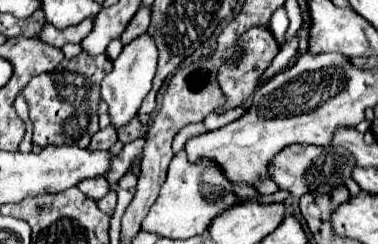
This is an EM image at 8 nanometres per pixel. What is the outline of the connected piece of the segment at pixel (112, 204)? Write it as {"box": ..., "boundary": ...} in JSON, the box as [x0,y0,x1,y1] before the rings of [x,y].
{"box":[98,190,116,214],"boundary":[[[110,190],[110,192],[108,192],[108,196],[100,198],[100,200],[98,200],[98,206],[100,206],[100,210],[102,210],[102,212],[112,214],[112,212],[114,212],[114,208],[116,208],[116,190]]]}

